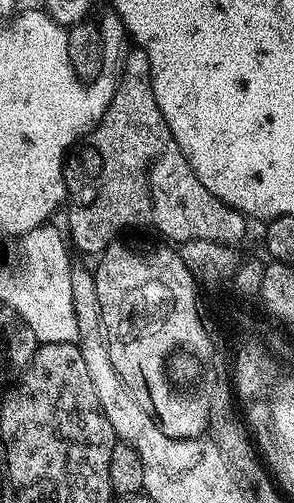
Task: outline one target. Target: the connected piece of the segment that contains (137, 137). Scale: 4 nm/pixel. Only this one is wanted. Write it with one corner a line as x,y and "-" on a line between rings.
132,47
129,55
123,58
123,72
115,82
115,94
95,130
99,133
99,149
103,149
103,157
107,160
107,178
103,180
103,193
99,193
99,201
95,201
91,209
83,209
83,213
75,213
75,217
65,217
66,232
76,250
79,248
89,255
95,255
100,245
107,244
115,230
133,224
159,225
156,234
171,243
209,240
230,247
246,235
248,218
238,209
217,199
217,195
213,195
213,191
209,191
209,187
197,179
177,139
173,139
173,131
169,131
169,123
165,123
165,115
161,115
161,107
157,107
149,55
145,55
143,49

